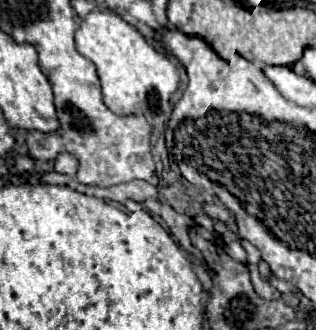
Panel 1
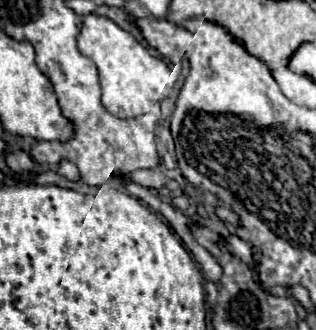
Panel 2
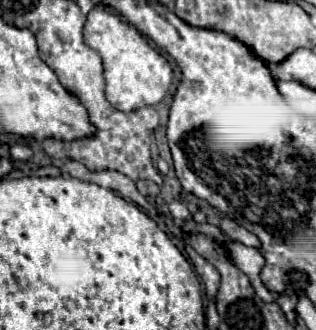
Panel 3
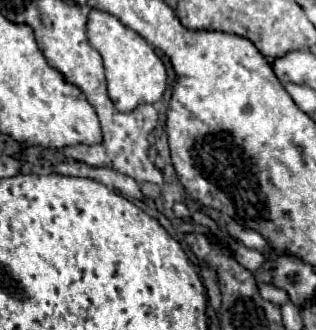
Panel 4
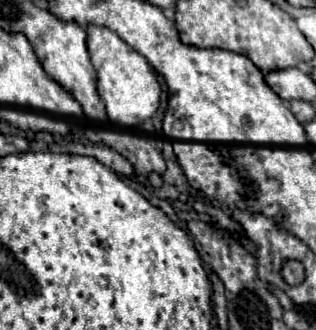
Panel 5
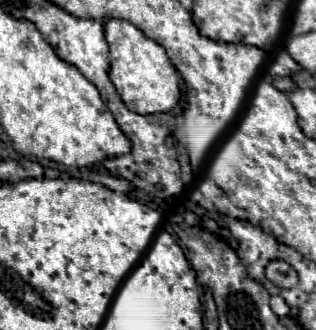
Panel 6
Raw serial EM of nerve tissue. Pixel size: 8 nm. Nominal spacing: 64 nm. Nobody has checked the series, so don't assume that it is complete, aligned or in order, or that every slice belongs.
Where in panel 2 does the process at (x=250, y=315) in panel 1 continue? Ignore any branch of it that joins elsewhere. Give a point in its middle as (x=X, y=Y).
(x=242, y=308)

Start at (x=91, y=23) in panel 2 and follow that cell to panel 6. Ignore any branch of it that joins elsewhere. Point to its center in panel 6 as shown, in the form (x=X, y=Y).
(x=140, y=70)

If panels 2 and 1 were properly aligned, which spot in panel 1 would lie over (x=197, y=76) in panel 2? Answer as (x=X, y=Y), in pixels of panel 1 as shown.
(x=191, y=90)

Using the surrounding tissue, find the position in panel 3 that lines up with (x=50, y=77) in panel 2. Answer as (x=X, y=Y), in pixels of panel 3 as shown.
(x=53, y=69)

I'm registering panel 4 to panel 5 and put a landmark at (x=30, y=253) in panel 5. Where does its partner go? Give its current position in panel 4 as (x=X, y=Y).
(x=28, y=269)

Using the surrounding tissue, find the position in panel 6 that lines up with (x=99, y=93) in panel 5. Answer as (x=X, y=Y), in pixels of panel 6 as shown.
(x=115, y=79)

